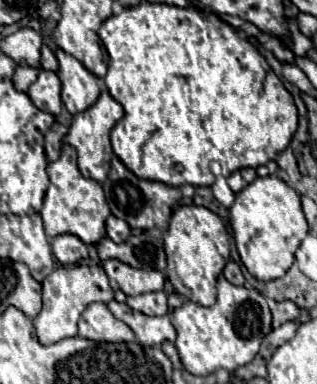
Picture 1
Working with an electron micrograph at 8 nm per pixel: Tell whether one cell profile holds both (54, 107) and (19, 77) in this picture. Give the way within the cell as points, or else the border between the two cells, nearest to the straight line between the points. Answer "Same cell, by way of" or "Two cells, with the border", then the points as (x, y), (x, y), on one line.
Two cells, with the border (27, 93), (28, 89), (31, 87), (31, 84), (35, 82), (36, 77), (39, 75), (39, 69)

